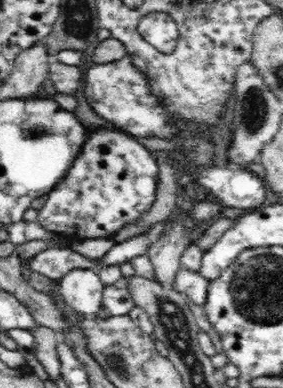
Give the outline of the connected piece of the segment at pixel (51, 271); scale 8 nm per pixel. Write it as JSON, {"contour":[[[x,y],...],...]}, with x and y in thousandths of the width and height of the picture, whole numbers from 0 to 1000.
{"contour":[[[173,637],[95,668],[92,675],[102,698],[201,724],[216,724],[251,696],[322,691],[350,701],[364,693],[353,683],[332,683],[311,673],[254,639]]]}

